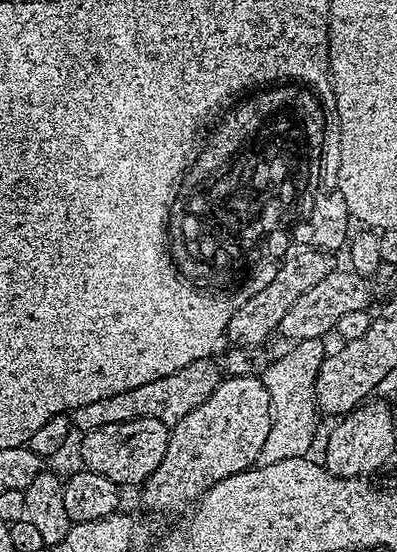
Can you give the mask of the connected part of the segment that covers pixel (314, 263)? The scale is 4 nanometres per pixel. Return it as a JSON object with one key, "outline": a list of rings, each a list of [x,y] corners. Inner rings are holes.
{"outline":[[[303,247],[303,252],[298,252],[295,256],[290,256],[286,261],[281,261],[276,270],[276,278],[260,290],[260,294],[255,296],[246,296],[243,304],[239,303],[234,310],[234,317],[228,322],[226,327],[226,336],[231,345],[239,348],[261,348],[267,342],[266,339],[272,337],[278,331],[278,323],[292,310],[294,303],[308,294],[312,286],[316,286],[326,277],[328,265],[327,257],[323,253],[309,247]]]}

